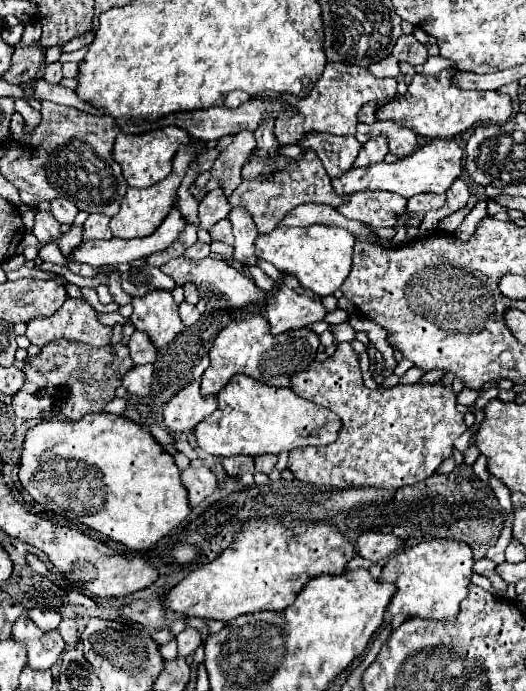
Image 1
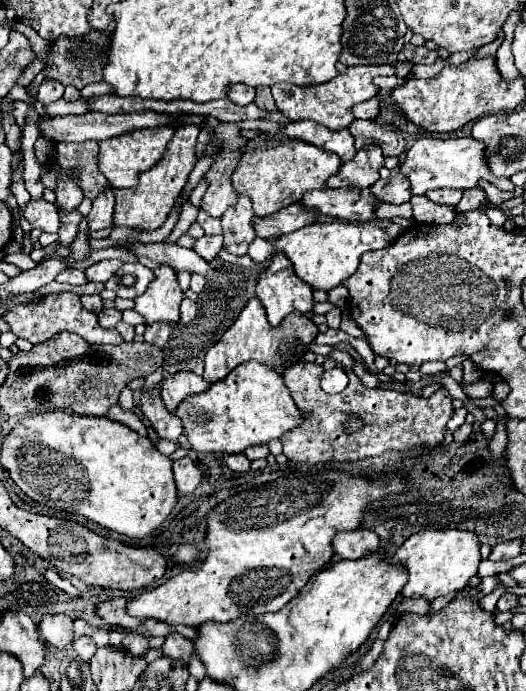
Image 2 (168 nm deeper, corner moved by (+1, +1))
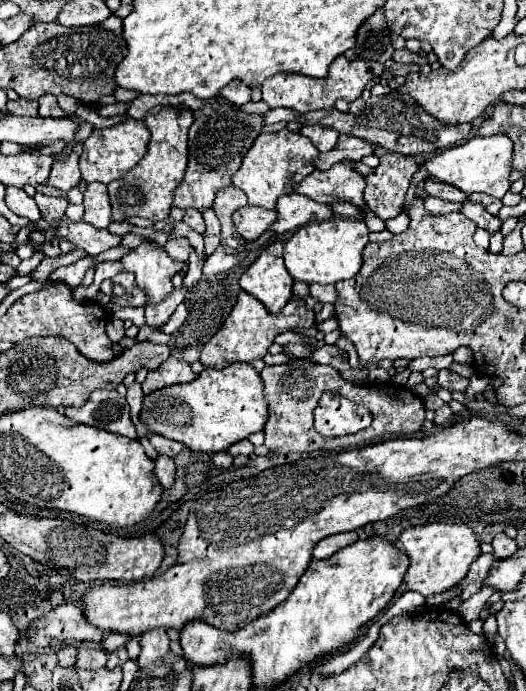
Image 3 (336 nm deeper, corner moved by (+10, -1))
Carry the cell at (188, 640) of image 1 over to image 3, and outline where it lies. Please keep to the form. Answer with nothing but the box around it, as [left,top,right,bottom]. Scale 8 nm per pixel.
[137,628,169,668]

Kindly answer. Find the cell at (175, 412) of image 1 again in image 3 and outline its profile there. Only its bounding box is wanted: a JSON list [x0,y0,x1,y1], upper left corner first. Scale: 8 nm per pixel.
[143,358,197,396]

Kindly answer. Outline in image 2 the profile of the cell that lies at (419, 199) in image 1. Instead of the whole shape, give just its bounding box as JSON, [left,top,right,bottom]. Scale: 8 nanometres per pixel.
[426,188,462,204]

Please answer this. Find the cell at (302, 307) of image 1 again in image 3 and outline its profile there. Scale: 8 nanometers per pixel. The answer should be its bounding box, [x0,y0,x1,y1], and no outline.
[241,242,293,314]

